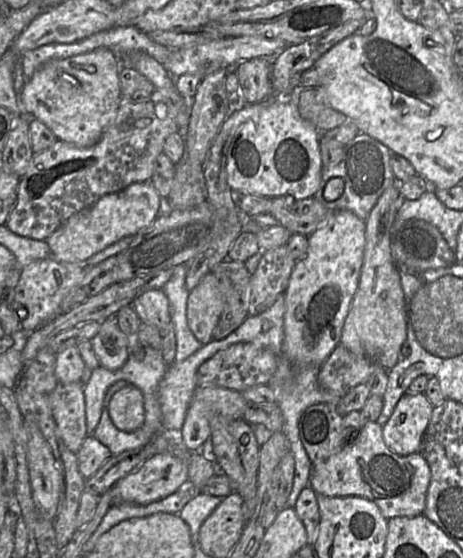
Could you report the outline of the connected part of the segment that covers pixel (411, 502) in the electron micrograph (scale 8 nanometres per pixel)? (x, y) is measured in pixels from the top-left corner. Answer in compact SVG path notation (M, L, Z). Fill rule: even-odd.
M377 422L364 425L355 437L327 460L313 465L309 486L327 497L357 496L374 502L382 515L391 519L423 514L431 479L427 461L419 453L400 456L391 451Z

